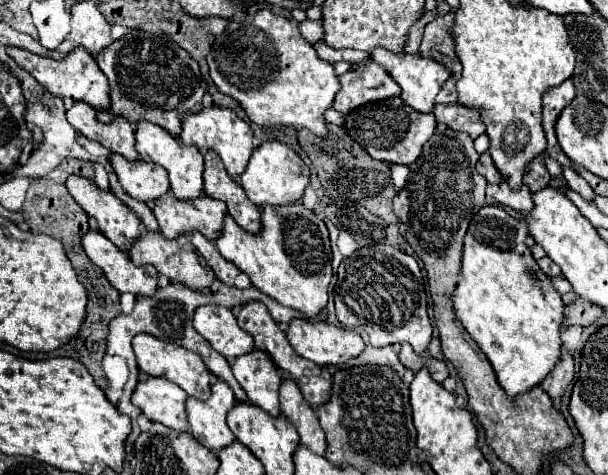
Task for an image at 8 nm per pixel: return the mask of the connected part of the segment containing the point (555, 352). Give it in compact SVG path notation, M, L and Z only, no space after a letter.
M484 206L478 214L474 214L468 232L464 236L462 250L462 268L460 280L452 294L452 304L458 320L472 336L472 340L482 348L486 358L490 360L498 382L504 386L506 394L518 396L532 386L540 384L554 364L560 360L560 326L562 326L562 298L550 286L550 278L542 274L540 266L532 258L528 246L524 244L528 236L526 224L506 214L500 206Z

